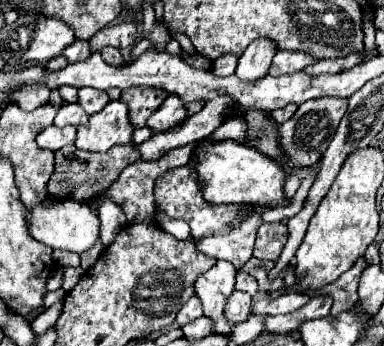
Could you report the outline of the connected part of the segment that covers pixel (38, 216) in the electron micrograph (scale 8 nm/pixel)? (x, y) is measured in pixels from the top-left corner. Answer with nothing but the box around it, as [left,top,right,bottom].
[27,200,101,254]

